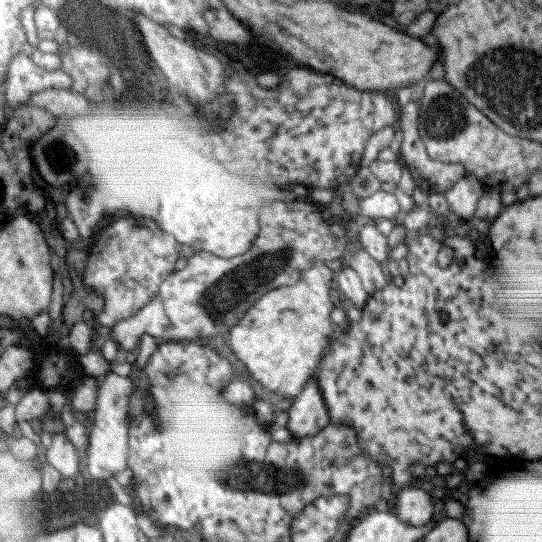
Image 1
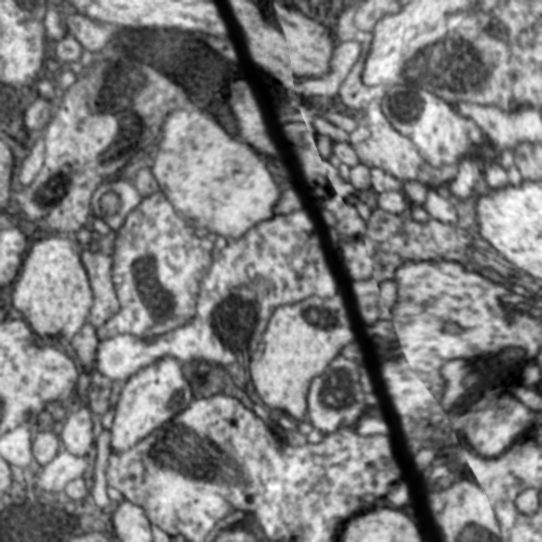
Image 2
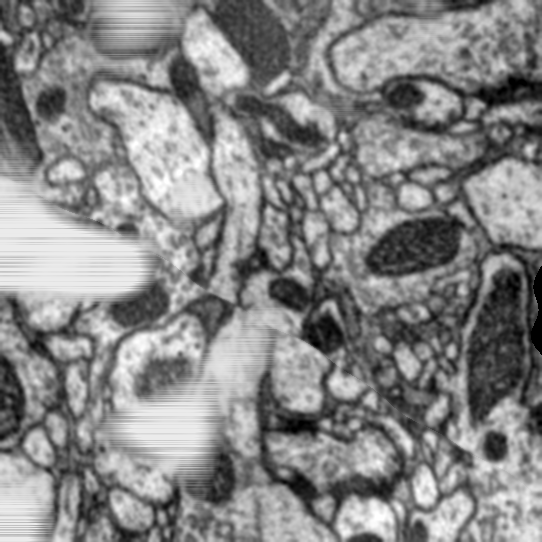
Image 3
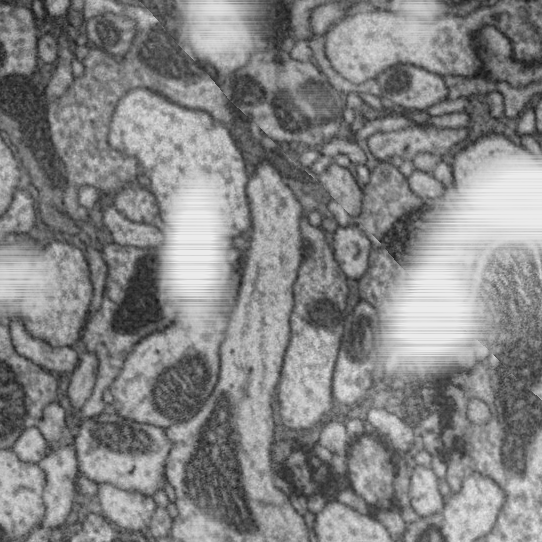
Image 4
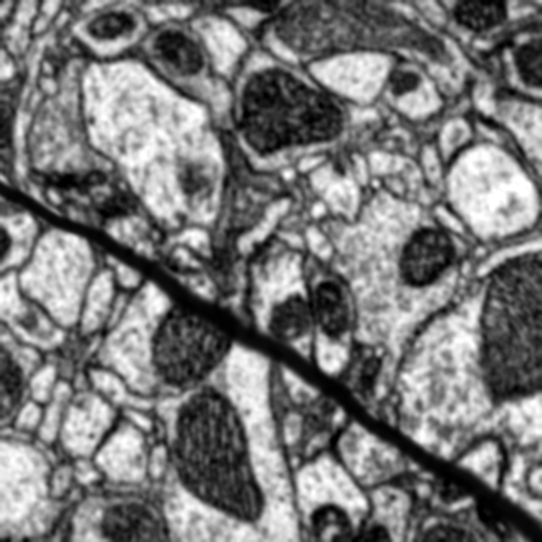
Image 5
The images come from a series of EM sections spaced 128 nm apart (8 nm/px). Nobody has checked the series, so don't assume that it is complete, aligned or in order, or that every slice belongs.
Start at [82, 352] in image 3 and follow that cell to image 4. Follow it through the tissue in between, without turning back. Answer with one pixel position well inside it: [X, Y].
[55, 360]

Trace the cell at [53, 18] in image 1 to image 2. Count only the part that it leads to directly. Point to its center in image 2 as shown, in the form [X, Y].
[68, 49]

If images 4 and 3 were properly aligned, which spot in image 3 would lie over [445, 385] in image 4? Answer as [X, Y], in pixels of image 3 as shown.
[413, 360]

